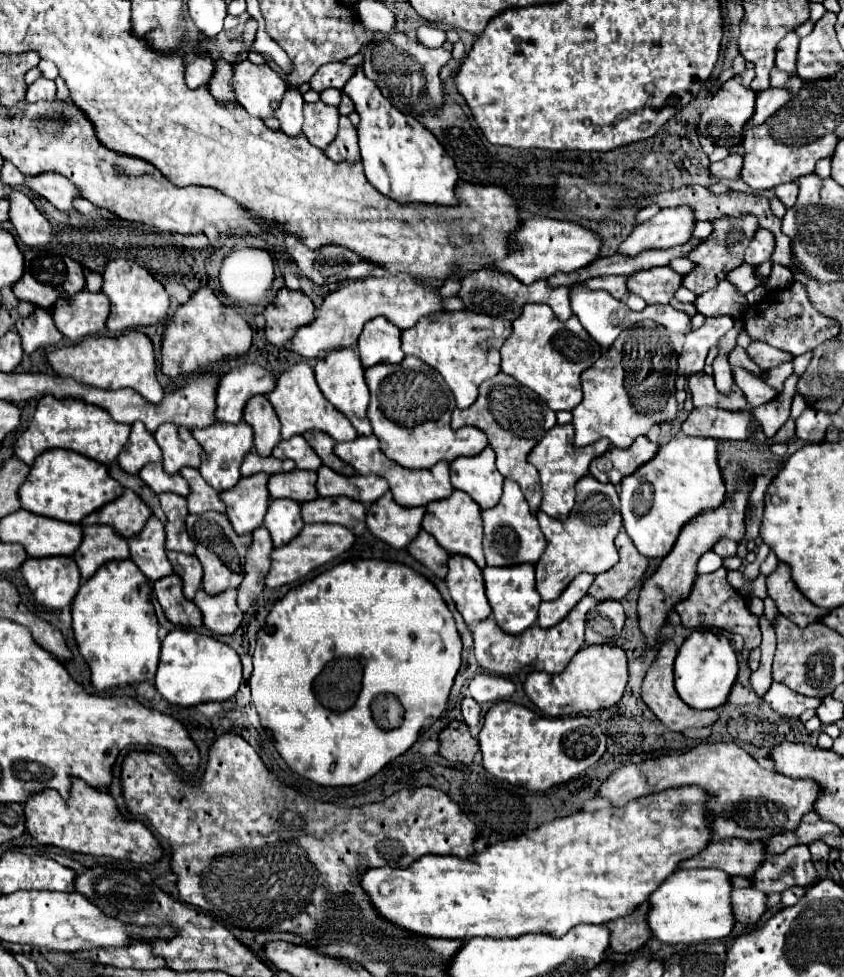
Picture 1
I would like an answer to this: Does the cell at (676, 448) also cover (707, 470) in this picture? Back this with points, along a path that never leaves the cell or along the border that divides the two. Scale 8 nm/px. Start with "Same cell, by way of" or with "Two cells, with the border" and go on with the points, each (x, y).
Same cell, by way of (690, 465)

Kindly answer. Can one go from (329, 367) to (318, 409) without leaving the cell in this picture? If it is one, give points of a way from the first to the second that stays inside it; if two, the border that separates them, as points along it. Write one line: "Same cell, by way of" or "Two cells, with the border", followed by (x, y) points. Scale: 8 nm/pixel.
Two cells, with the border (314, 369), (317, 385), (325, 396), (326, 402), (329, 402), (330, 406), (336, 407), (342, 414), (346, 415), (346, 418), (353, 424), (358, 436)

